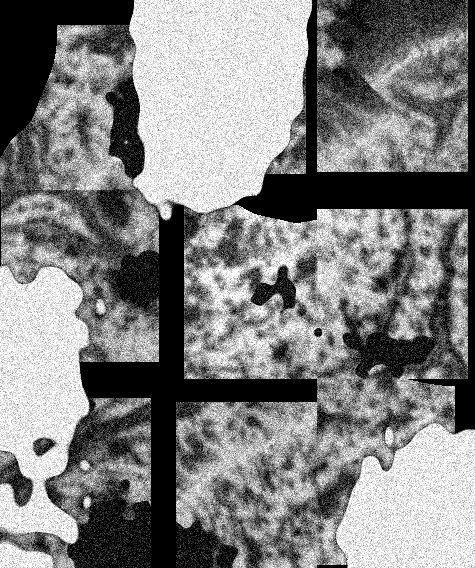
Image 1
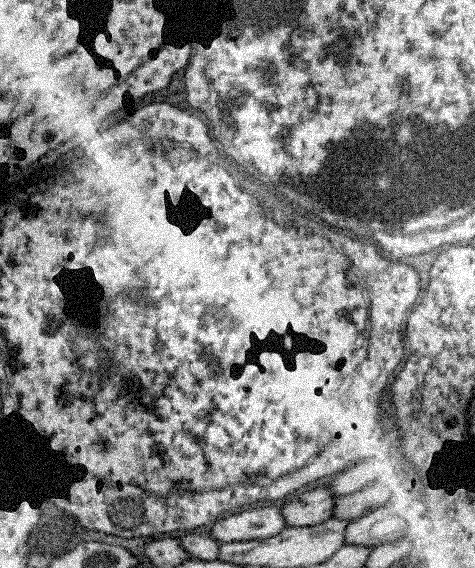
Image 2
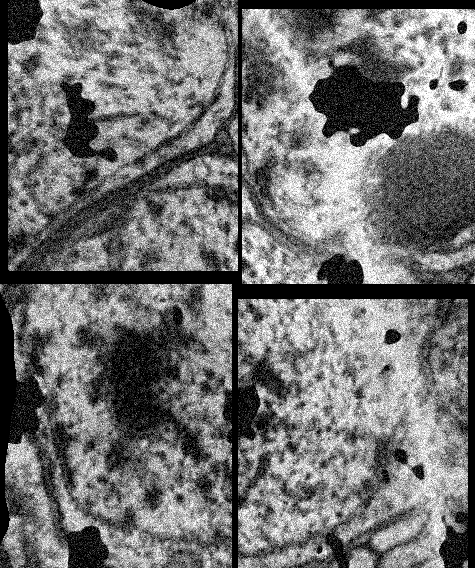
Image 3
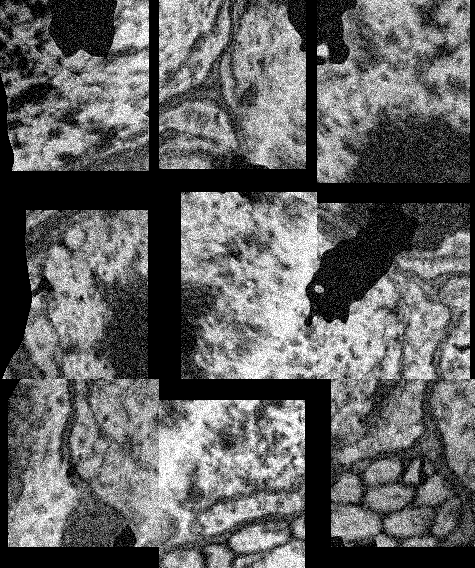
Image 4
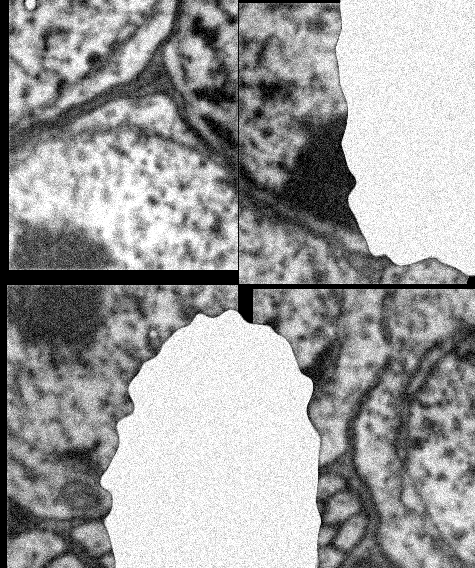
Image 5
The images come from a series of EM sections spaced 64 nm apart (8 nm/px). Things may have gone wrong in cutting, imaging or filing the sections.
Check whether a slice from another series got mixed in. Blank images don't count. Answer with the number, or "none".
none

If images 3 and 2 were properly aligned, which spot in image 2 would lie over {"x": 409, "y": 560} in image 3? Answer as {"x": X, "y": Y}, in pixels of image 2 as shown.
{"x": 351, "y": 516}

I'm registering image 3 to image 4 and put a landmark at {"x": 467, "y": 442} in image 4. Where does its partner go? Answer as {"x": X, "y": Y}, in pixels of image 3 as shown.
{"x": 456, "y": 478}

